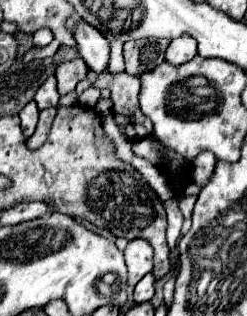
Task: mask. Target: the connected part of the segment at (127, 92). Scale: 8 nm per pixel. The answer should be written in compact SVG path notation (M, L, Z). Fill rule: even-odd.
M104 71L93 86L100 90L107 88L112 91L112 101L114 101L112 111L126 137L136 141L152 133L152 125L148 117L138 107L138 89L140 89L138 77L128 73L112 75Z

